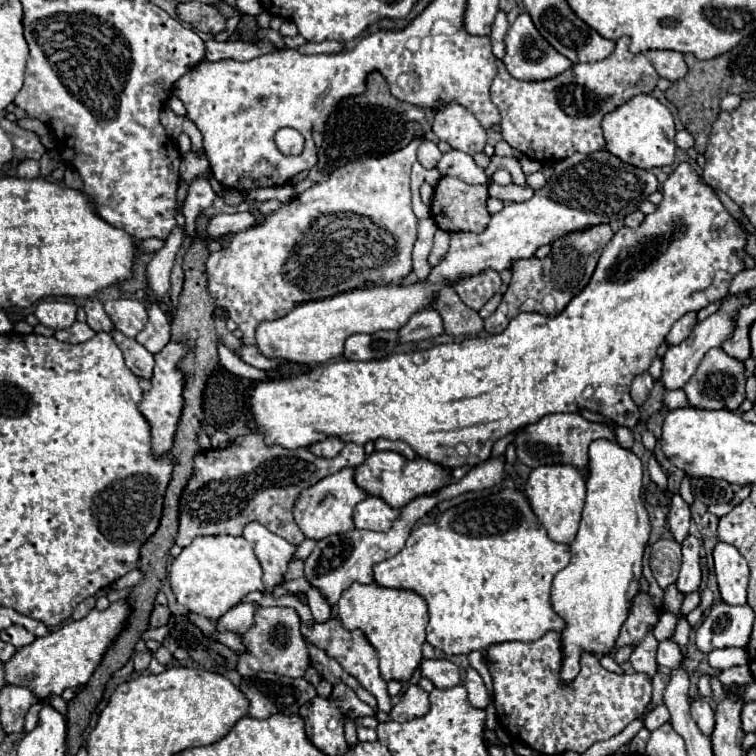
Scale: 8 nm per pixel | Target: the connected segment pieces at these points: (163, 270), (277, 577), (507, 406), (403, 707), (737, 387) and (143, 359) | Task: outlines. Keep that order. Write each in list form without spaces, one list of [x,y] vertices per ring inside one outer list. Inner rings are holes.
[[[175,226],[173,234],[169,234],[165,246],[155,254],[155,258],[147,266],[149,286],[151,286],[153,294],[167,304],[169,304],[169,296],[167,296],[167,292],[169,292],[169,272],[171,272],[175,254],[177,254],[179,246],[183,244],[183,238],[185,238],[185,230],[181,226]]]
[[[249,522],[243,530],[243,538],[251,542],[255,556],[261,562],[263,568],[263,594],[271,596],[273,590],[283,584],[283,574],[287,570],[287,564],[293,558],[293,550],[297,550],[295,544],[287,542],[285,538],[269,532],[259,522]]]
[[[681,162],[663,182],[663,200],[657,206],[657,210],[653,214],[647,214],[645,220],[637,226],[637,228],[621,228],[615,232],[615,236],[609,240],[609,244],[605,246],[597,268],[589,280],[589,284],[565,306],[563,312],[559,314],[539,314],[539,312],[521,312],[519,316],[515,316],[509,326],[495,336],[487,336],[487,338],[465,338],[459,344],[439,344],[433,346],[429,350],[419,350],[419,352],[409,352],[409,354],[393,354],[389,358],[383,360],[367,360],[367,362],[355,362],[355,360],[339,360],[321,368],[315,368],[307,374],[301,374],[297,378],[287,378],[287,380],[265,380],[259,382],[251,394],[251,410],[257,422],[257,428],[261,434],[265,434],[265,442],[271,444],[279,444],[283,448],[307,448],[313,442],[325,440],[325,438],[341,438],[343,442],[355,442],[355,444],[365,444],[369,440],[377,440],[377,438],[389,438],[389,440],[403,440],[407,442],[417,456],[427,458],[435,464],[441,464],[445,468],[455,468],[455,466],[477,466],[481,462],[485,462],[491,454],[493,444],[519,430],[525,428],[527,424],[539,422],[545,414],[553,414],[553,412],[583,412],[583,410],[591,410],[597,412],[609,420],[613,420],[619,426],[627,426],[633,428],[639,422],[639,408],[635,406],[635,402],[629,396],[629,386],[631,380],[637,374],[643,374],[653,358],[657,356],[657,348],[661,346],[661,342],[665,340],[667,332],[671,330],[673,322],[677,322],[681,316],[685,316],[687,312],[697,312],[705,306],[709,306],[711,302],[723,300],[729,294],[729,284],[735,278],[735,274],[739,274],[741,270],[745,270],[743,258],[745,258],[745,246],[747,246],[747,232],[741,228],[739,220],[735,220],[721,204],[719,196],[715,194],[715,190],[711,186],[707,186],[701,176],[693,170],[693,166],[689,162]],[[463,442],[469,446],[469,454],[463,458],[455,452],[455,444]]]
[[[409,686],[407,692],[401,696],[401,700],[391,710],[391,720],[405,722],[411,718],[425,716],[429,712],[429,696],[419,686]]]
[[[721,348],[709,350],[697,372],[689,378],[689,382],[683,386],[689,404],[703,408],[703,410],[719,410],[719,408],[729,408],[737,410],[739,404],[745,400],[745,374],[743,374],[743,364],[731,356],[727,356]]]
[[[111,330],[109,334],[117,342],[117,346],[121,348],[127,368],[139,378],[151,378],[153,376],[153,364],[155,364],[153,354],[147,348],[143,348],[141,344],[137,344],[133,338],[127,338],[125,334],[121,334],[119,330]]]

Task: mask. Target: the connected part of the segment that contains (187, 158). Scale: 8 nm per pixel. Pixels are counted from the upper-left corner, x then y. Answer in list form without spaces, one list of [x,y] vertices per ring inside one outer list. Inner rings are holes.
[[[187,152],[181,158],[181,178],[191,182],[195,176],[205,176],[209,178],[209,162],[205,152]]]

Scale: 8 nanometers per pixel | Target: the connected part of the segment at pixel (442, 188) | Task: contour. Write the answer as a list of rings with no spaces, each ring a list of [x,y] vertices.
[[[443,176],[435,186],[431,218],[447,232],[481,232],[491,218],[485,208],[487,198],[487,186],[473,186],[451,176]]]

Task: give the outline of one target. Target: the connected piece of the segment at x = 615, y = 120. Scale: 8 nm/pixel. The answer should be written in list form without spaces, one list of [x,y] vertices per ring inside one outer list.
[[[637,94],[617,106],[617,110],[603,116],[603,136],[605,150],[629,162],[631,166],[649,170],[655,166],[669,166],[675,158],[675,122],[667,106],[663,106],[651,94]]]

